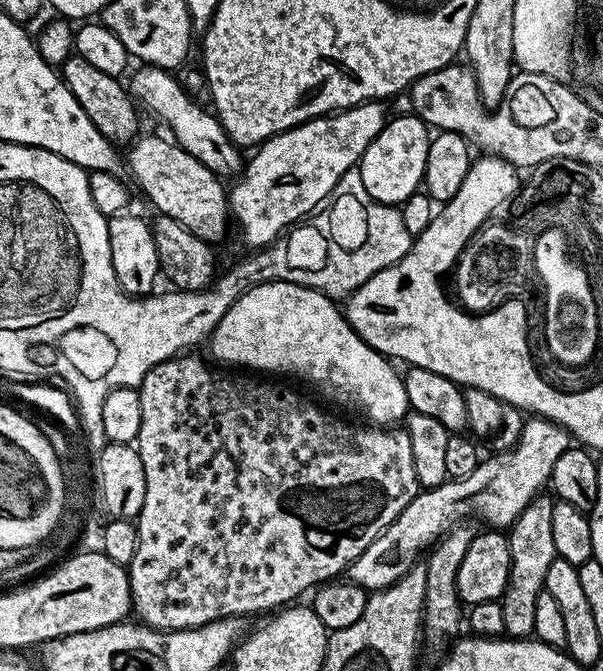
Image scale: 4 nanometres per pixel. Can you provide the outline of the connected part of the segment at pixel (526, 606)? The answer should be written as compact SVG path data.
M551 495L535 496L530 502L530 506L526 506L526 510L522 510L522 514L518 514L518 518L506 532L510 542L512 565L508 585L499 601L502 606L502 619L506 621L505 633L512 638L528 638L533 635L534 609L538 606L538 594L544 591L550 562L558 559L554 550L553 503Z

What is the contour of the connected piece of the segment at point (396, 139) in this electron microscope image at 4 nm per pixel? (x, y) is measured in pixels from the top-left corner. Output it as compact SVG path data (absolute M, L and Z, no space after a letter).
M393 115L385 123L378 138L366 146L358 165L366 194L383 204L403 205L424 183L430 129L419 116L407 115Z

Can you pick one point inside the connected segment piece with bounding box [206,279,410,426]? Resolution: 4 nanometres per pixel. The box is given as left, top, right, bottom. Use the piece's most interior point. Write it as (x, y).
(276, 326)

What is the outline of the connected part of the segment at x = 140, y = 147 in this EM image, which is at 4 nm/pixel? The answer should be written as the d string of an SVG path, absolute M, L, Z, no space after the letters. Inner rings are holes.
M144 136L132 141L126 152L126 168L136 179L144 196L161 216L174 218L186 230L198 234L198 238L217 242L230 228L230 196L223 188L221 177L210 171L198 158L171 139L160 136Z

